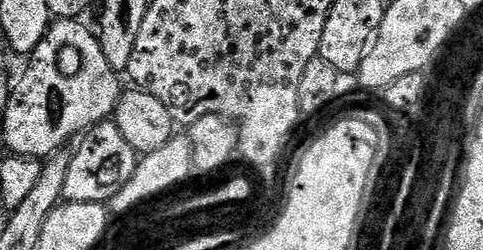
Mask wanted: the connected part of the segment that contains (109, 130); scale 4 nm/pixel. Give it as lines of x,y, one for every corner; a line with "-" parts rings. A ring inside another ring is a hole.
112,120
100,122
87,130
78,144
78,151
69,155
63,199
68,202
109,203
120,192
120,188
124,188
124,184
132,180
140,161
138,151
132,148
132,144
128,144
128,140
124,140
124,132
120,132
120,128

